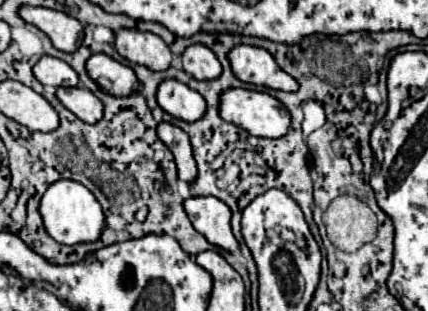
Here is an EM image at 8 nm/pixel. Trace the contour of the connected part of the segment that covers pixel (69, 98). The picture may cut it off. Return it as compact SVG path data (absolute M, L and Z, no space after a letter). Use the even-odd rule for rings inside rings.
M75 86L75 88L57 88L55 96L59 98L59 102L71 110L77 118L81 118L83 122L97 122L103 116L103 104L99 98L95 98L95 94L87 88Z

